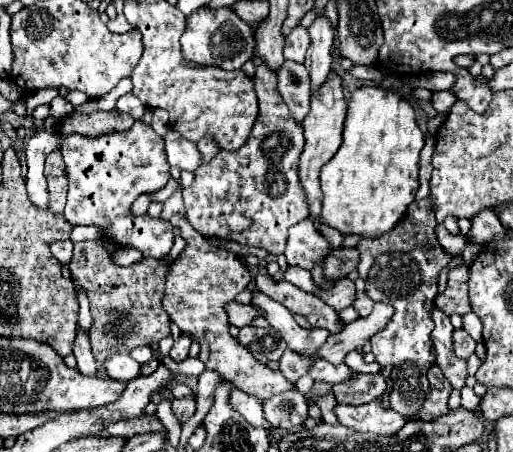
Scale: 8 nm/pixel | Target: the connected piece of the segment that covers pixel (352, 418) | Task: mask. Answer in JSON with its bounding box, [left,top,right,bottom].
[335,378,405,434]

